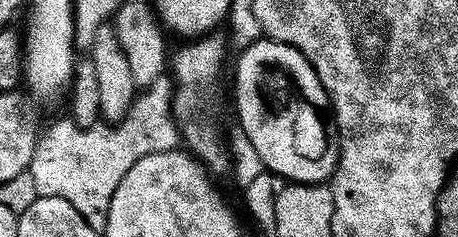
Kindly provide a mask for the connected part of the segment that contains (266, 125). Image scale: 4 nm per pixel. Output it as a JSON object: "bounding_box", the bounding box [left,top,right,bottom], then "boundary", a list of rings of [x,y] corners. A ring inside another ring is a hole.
{"bounding_box":[234,38,338,184],"boundary":[[[261,38],[248,46],[241,49],[238,60],[238,69],[234,72],[234,108],[238,111],[238,124],[241,135],[246,136],[252,146],[256,148],[257,154],[263,160],[263,166],[267,173],[275,172],[278,176],[283,176],[283,181],[293,182],[296,184],[321,184],[329,181],[334,175],[334,167],[338,164],[338,129],[334,126],[334,117],[330,110],[330,99],[316,74],[316,70],[304,58],[304,54],[297,52],[291,44],[282,44],[279,40]]]}

